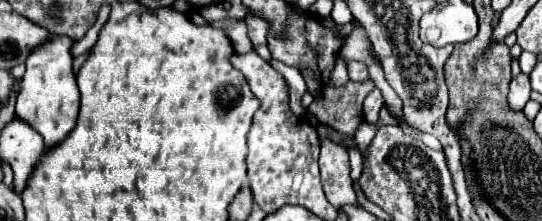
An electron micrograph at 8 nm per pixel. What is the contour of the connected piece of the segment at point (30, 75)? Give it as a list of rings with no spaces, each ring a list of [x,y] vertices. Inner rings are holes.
[[[52,37],[50,43],[38,47],[26,59],[26,73],[22,77],[22,91],[16,101],[16,117],[28,123],[44,139],[44,149],[52,149],[62,143],[72,127],[76,125],[80,109],[80,91],[76,85],[76,75],[72,71],[72,39]]]

